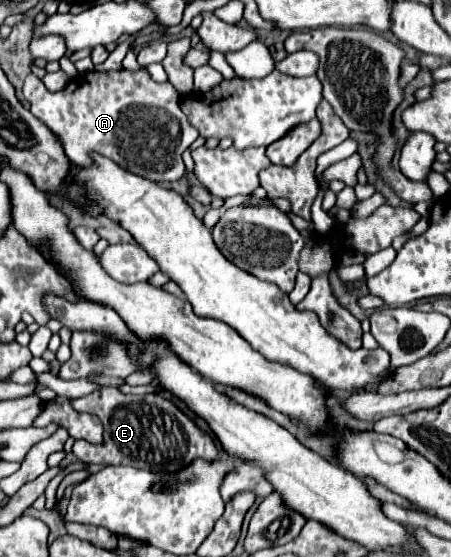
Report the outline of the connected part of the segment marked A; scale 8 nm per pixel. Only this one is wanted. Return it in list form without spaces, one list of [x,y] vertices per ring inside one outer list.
[[[140,67],[138,71],[90,71],[82,73],[80,77],[72,79],[62,91],[48,91],[46,85],[36,77],[28,75],[24,81],[24,97],[30,101],[30,111],[46,123],[62,141],[64,153],[68,159],[78,167],[90,167],[92,165],[92,153],[100,153],[120,165],[122,169],[140,175],[144,179],[156,181],[156,183],[172,183],[184,175],[184,161],[182,153],[190,147],[190,143],[198,137],[198,131],[188,125],[186,115],[178,107],[180,93],[174,91],[170,83],[156,83],[146,67]]]

